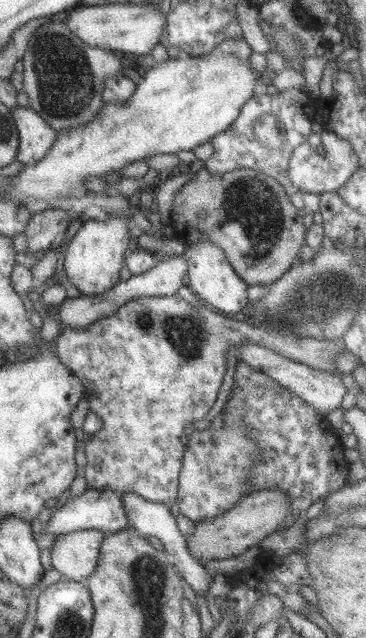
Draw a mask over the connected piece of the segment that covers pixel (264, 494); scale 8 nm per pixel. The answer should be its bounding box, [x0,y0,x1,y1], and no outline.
[186,489,289,561]

